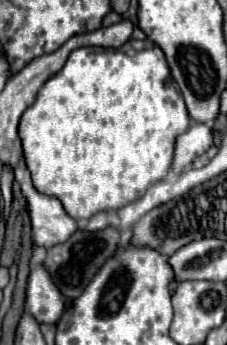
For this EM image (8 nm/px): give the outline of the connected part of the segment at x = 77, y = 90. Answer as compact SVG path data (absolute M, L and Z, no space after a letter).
M129 39L119 49L75 49L63 69L45 81L35 103L23 113L19 137L35 189L57 197L73 219L89 219L101 211L121 209L137 201L151 183L165 179L175 139L187 129L189 113L161 47L149 39Z

